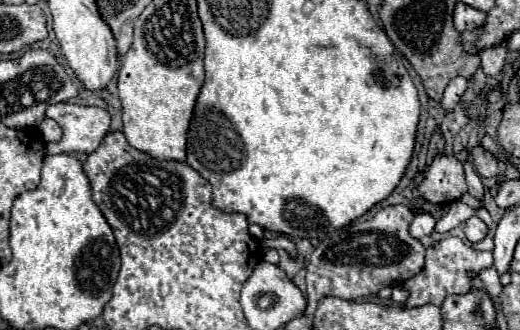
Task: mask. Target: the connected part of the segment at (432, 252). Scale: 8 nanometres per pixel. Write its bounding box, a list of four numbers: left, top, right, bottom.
[399,237,493,309]

